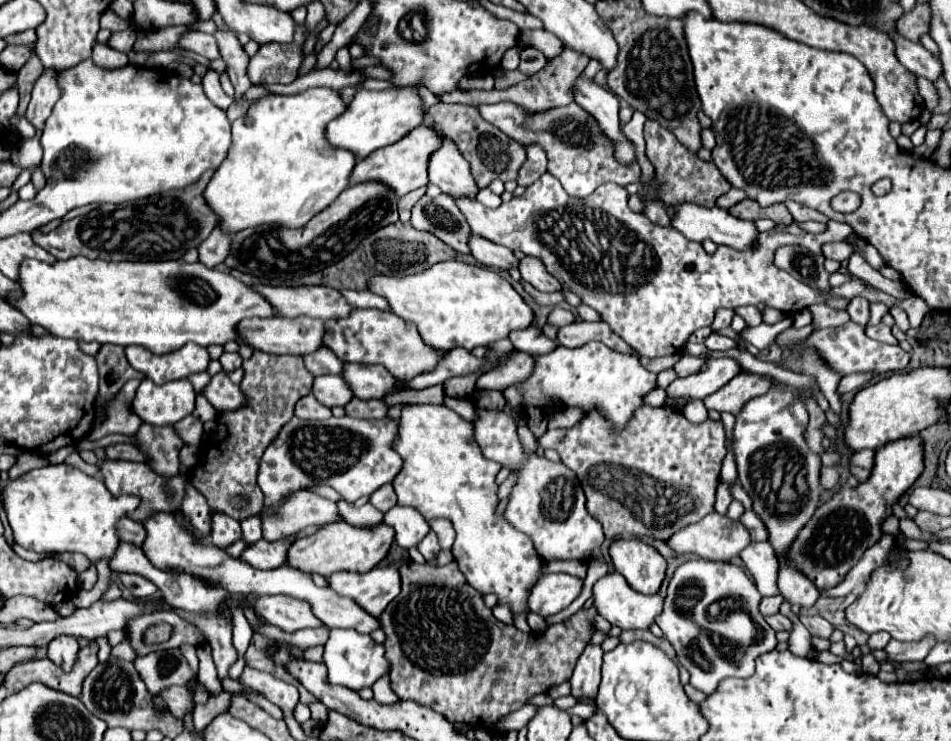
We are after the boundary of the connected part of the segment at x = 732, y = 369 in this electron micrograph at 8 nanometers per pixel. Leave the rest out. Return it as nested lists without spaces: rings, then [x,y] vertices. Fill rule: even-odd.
[[[722,357],[722,359],[708,359],[704,367],[688,377],[676,379],[668,385],[664,407],[674,407],[682,411],[678,405],[678,399],[684,399],[684,403],[690,403],[694,399],[706,399],[706,395],[718,391],[722,385],[726,385],[732,377],[740,373],[740,365],[734,359]]]

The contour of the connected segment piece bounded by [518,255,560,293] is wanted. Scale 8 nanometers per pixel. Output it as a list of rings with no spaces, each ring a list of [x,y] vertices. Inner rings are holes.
[[[522,257],[518,263],[518,271],[522,273],[522,279],[528,281],[534,289],[544,291],[544,293],[552,293],[552,291],[560,291],[560,283],[550,277],[550,273],[546,273],[542,261],[538,261],[538,257]]]

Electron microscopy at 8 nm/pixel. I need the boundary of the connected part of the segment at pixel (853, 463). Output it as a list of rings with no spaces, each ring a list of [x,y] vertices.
[[[864,449],[864,451],[858,451],[858,453],[854,453],[854,455],[848,459],[848,465],[850,465],[850,467],[872,469],[872,465],[874,465],[874,451],[870,451],[870,449]]]

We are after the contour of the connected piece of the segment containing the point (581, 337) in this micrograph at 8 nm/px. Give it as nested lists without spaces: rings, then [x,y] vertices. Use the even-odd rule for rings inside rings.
[[[574,321],[558,329],[558,343],[564,347],[582,347],[590,341],[600,341],[618,353],[630,353],[638,357],[638,353],[628,343],[624,343],[618,335],[614,335],[614,331],[602,321],[600,323]]]

